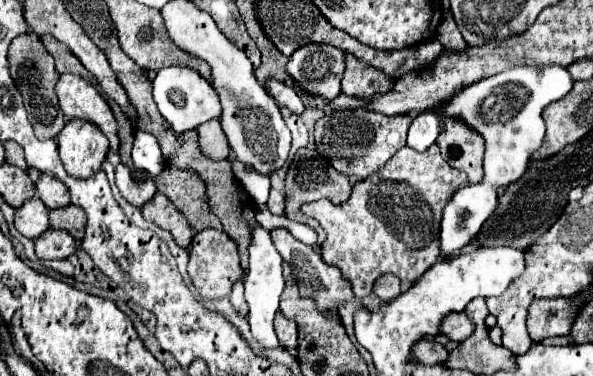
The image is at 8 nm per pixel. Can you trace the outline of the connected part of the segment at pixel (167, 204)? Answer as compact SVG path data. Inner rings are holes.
M157 193L149 203L143 205L143 217L167 229L179 247L187 247L195 235L189 221L175 209L175 205L163 193Z

